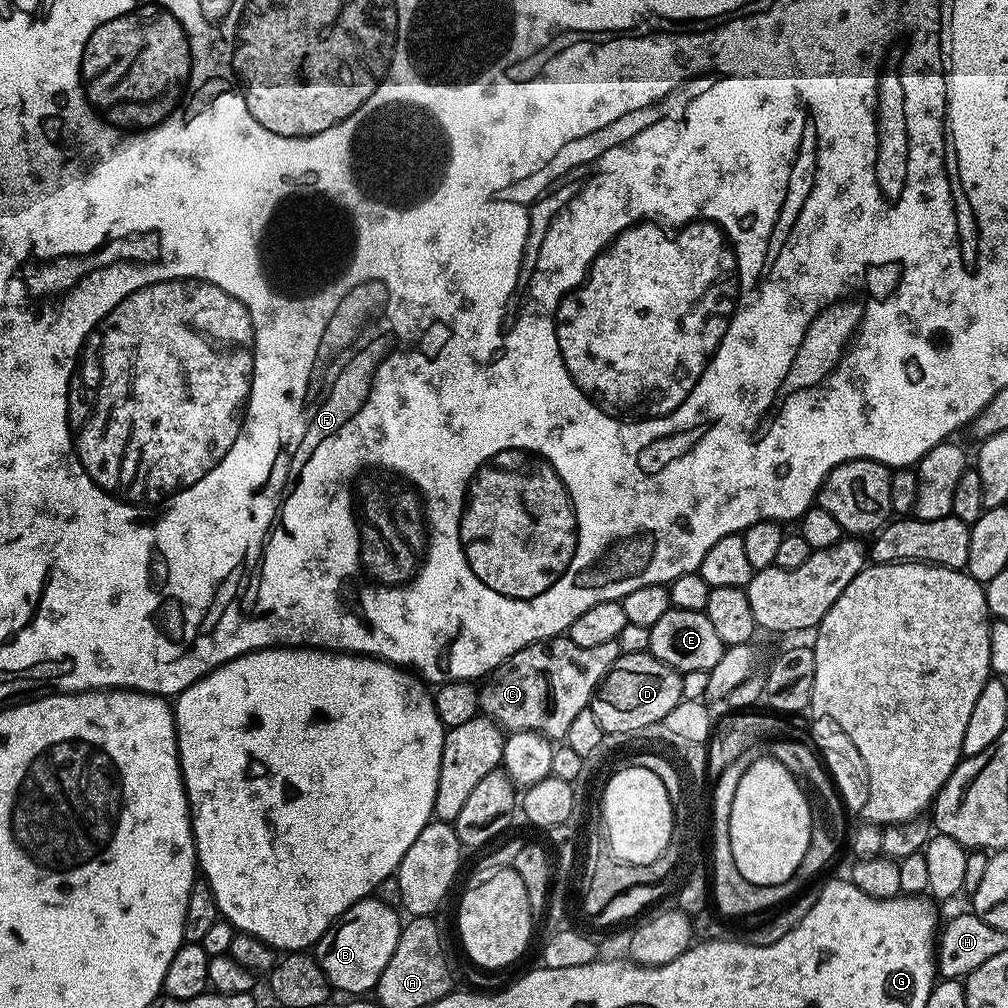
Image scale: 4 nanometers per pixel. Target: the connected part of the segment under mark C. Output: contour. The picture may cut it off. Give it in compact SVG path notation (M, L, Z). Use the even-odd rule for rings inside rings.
M566 634L540 640L503 660L483 681L480 711L509 733L541 732L553 742L563 741L570 722L591 705L601 680L621 654L615 640L602 646L577 646Z

